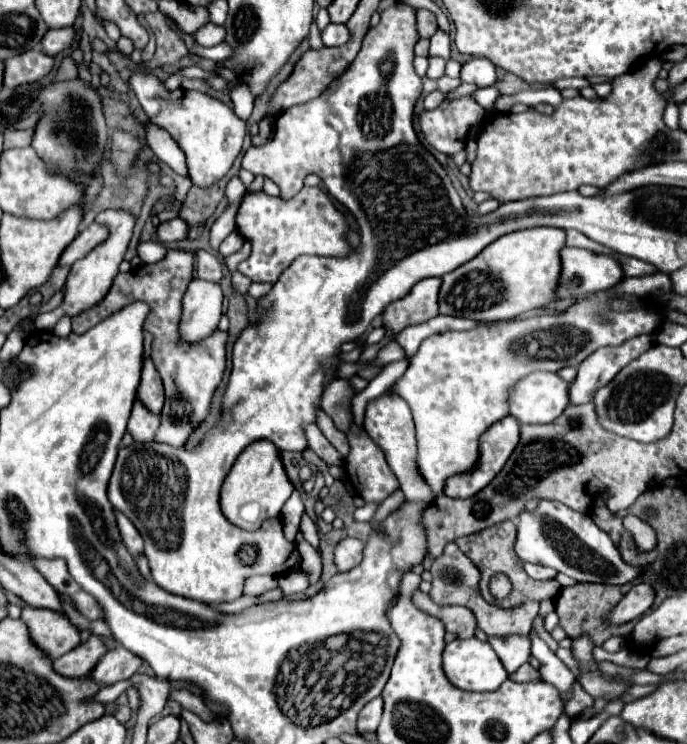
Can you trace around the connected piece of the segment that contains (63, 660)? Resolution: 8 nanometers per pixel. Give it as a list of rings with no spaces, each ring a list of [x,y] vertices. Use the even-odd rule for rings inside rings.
[[[90,636],[86,642],[78,644],[74,650],[66,652],[64,656],[54,660],[54,670],[62,676],[68,678],[84,678],[88,676],[94,666],[98,664],[98,660],[108,652],[108,646],[98,638],[98,636]]]

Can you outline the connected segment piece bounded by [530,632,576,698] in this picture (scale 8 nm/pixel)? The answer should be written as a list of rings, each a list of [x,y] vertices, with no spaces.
[[[530,632],[530,636],[532,636],[532,656],[536,656],[540,662],[540,668],[538,668],[540,678],[554,684],[562,692],[562,696],[568,698],[570,688],[576,682],[574,674],[564,666],[560,658],[556,658],[556,654],[534,632]]]

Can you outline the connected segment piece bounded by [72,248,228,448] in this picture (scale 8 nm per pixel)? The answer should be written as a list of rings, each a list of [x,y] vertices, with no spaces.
[[[170,248],[166,258],[162,258],[156,264],[144,264],[138,268],[132,268],[128,274],[118,274],[114,278],[114,284],[106,298],[94,306],[92,310],[72,318],[72,332],[84,334],[110,314],[118,312],[130,302],[144,300],[150,304],[150,314],[146,318],[144,328],[154,336],[152,342],[152,362],[164,382],[164,408],[160,412],[160,426],[156,432],[156,442],[170,444],[174,448],[184,448],[188,436],[206,420],[212,404],[212,396],[222,380],[222,374],[226,370],[226,332],[216,330],[212,336],[208,336],[202,342],[186,344],[180,342],[178,334],[178,322],[182,314],[182,296],[186,292],[186,286],[190,282],[194,270],[194,254],[178,248]]]

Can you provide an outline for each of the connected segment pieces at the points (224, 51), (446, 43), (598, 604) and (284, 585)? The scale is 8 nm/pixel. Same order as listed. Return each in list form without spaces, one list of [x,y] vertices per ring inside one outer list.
[[[168,18],[168,24],[170,24],[170,28],[172,28],[176,34],[180,34],[180,38],[184,40],[184,44],[186,44],[186,48],[188,48],[190,54],[196,54],[196,56],[211,59],[215,62],[225,61],[233,56],[232,48],[225,42],[211,48],[202,48],[200,44],[196,44],[194,36],[188,34],[188,32],[184,32],[184,30],[180,30],[174,20]]]
[[[438,30],[434,38],[430,38],[430,56],[440,56],[444,60],[450,58],[450,38],[446,32]]]
[[[574,584],[574,586],[562,588],[558,598],[556,598],[556,612],[560,616],[560,626],[572,638],[588,632],[596,646],[602,646],[612,636],[626,636],[626,634],[630,634],[632,624],[614,626],[614,624],[606,622],[606,616],[622,600],[624,592],[626,592],[624,586],[606,586],[606,584]]]
[[[303,571],[301,573],[288,572],[278,577],[278,587],[282,590],[284,598],[293,593],[302,592],[308,586],[308,576]]]

